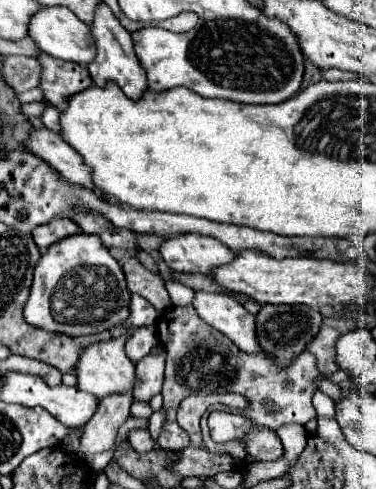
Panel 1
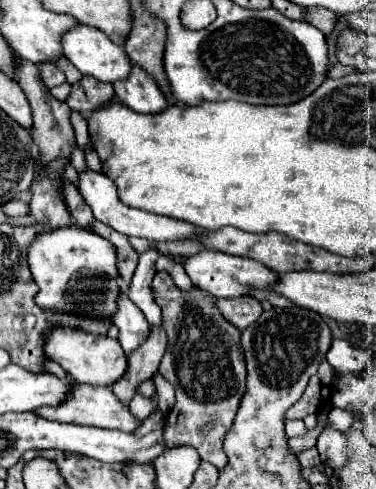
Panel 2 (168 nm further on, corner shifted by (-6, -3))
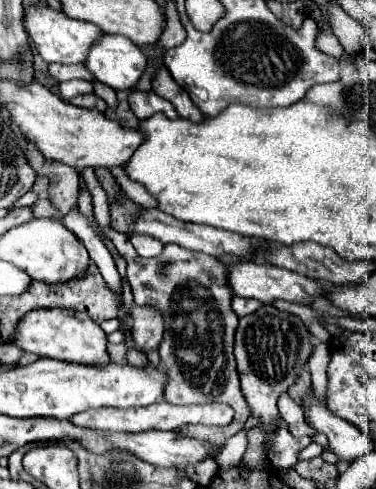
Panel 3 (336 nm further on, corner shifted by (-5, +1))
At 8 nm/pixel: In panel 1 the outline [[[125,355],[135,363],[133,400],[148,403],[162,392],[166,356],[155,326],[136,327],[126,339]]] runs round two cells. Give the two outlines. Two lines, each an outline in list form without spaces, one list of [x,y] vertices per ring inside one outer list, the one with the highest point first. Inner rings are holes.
[[[155,326],[136,327],[126,339],[125,355],[128,355],[133,363],[138,363],[157,343],[159,340]]]
[[[159,342],[149,350],[148,355],[135,363],[133,400],[148,403],[154,395],[162,392],[166,356],[164,346]]]

